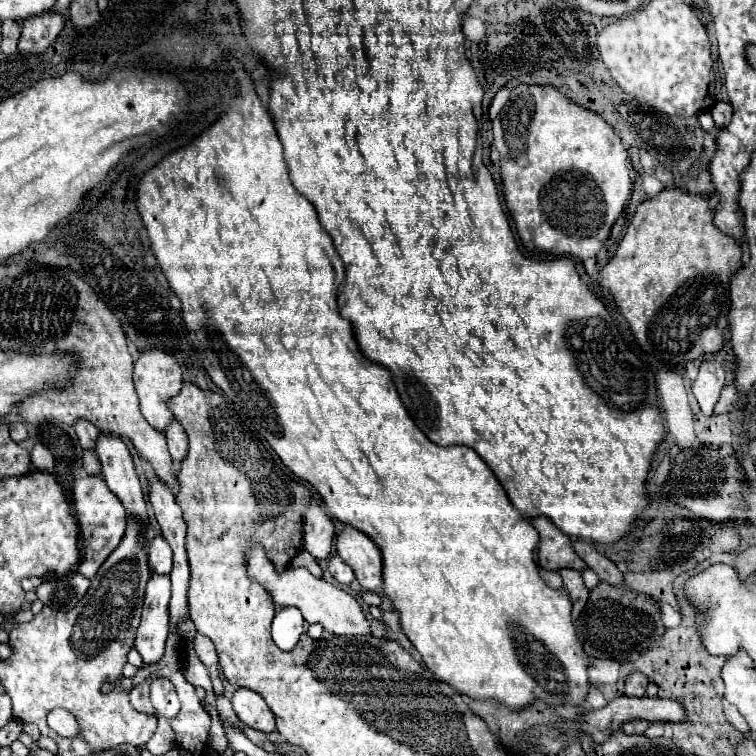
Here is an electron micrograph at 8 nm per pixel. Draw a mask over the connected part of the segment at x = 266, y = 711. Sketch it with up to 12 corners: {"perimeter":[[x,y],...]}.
{"perimeter":[[236,689],[232,707],[244,725],[276,731],[274,713],[258,693]]}

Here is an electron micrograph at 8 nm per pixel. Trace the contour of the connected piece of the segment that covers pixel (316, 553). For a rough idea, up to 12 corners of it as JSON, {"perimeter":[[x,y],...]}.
{"perimeter":[[322,505],[304,515],[302,549],[316,559],[332,551],[336,531]]}

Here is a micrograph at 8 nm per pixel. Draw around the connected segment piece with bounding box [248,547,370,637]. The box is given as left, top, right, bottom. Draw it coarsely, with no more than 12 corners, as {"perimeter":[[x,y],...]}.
{"perimeter":[[258,547],[248,573],[276,605],[346,637],[370,633],[360,603],[306,569],[278,573]]}

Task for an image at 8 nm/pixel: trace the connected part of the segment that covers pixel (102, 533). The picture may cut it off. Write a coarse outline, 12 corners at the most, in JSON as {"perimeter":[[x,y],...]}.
{"perimeter":[[102,477],[76,479],[82,537],[76,571],[94,577],[126,531]]}

